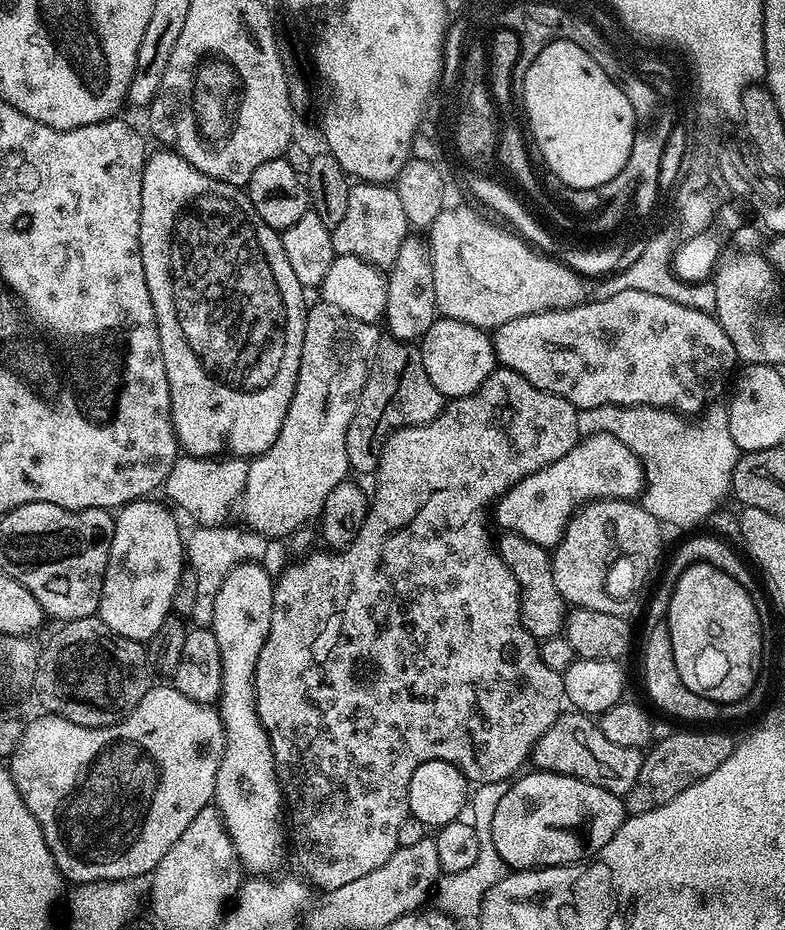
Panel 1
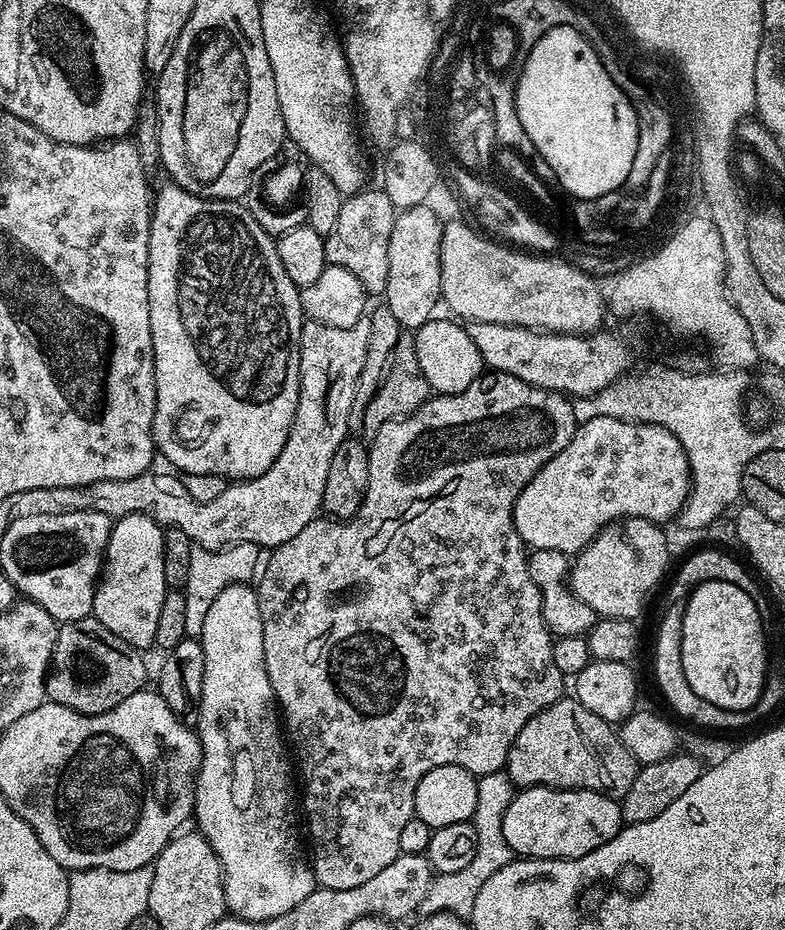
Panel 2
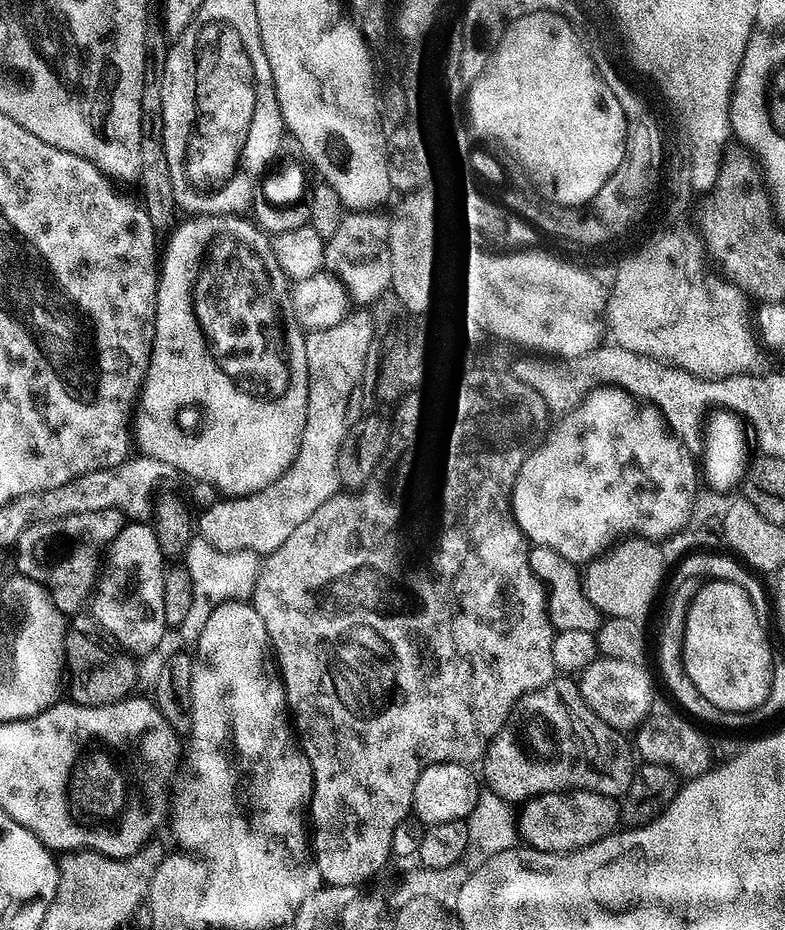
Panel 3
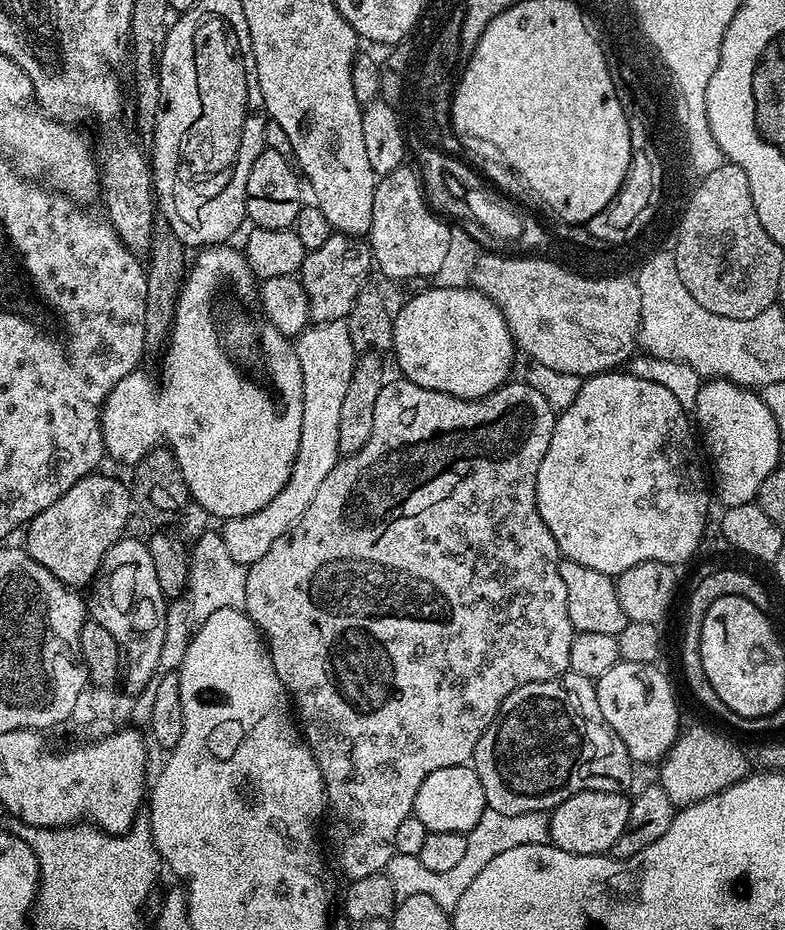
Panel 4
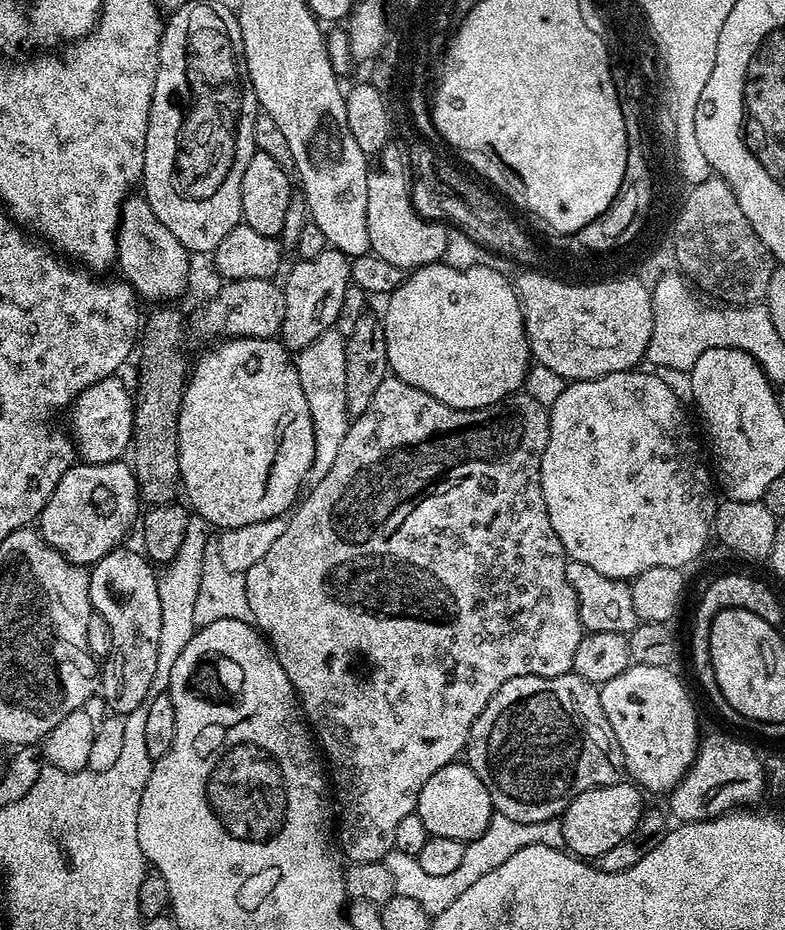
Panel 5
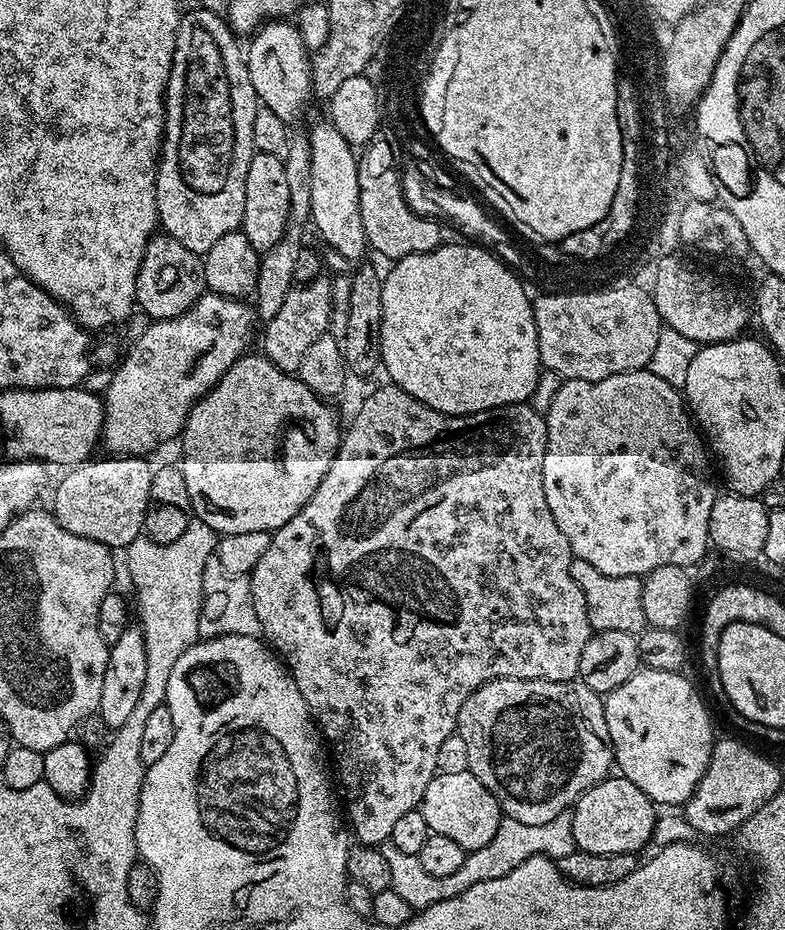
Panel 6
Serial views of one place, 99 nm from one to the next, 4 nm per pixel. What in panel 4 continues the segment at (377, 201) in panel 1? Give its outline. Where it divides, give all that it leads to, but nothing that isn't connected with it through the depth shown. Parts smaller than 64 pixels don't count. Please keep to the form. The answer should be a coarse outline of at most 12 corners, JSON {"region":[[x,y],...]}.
{"region":[[334,234],[298,273],[315,323],[343,320],[373,267],[363,239]]}

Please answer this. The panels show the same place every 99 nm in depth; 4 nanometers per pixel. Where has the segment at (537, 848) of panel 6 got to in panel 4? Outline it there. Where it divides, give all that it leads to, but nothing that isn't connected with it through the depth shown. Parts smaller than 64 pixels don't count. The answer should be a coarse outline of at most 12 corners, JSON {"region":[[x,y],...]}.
{"region":[[487,807],[451,870],[394,855],[386,869],[400,900],[427,894],[451,910],[505,850],[549,843],[547,812]]}

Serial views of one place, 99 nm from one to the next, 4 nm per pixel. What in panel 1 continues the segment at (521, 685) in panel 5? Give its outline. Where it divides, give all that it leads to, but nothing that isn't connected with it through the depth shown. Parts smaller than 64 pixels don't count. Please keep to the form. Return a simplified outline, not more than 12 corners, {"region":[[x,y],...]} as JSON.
{"region":[[565,711],[531,763],[623,798],[644,756],[593,717]]}

